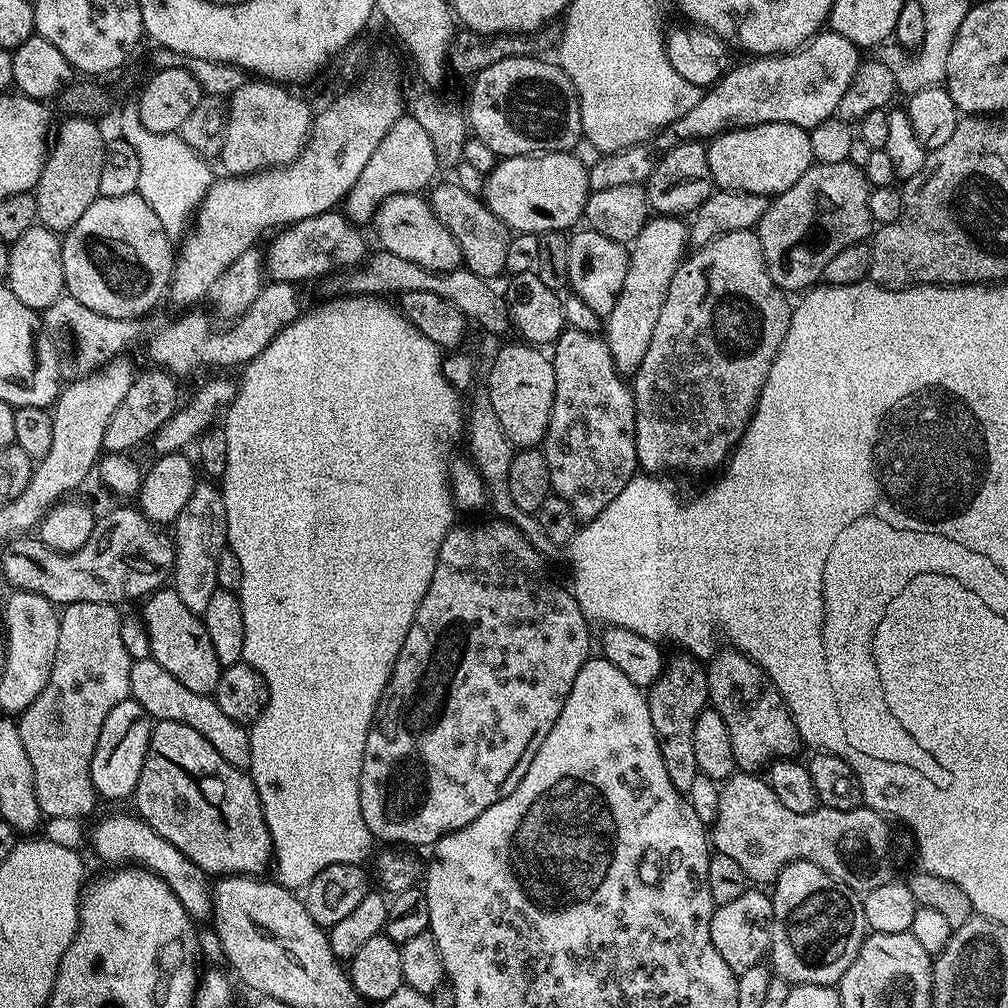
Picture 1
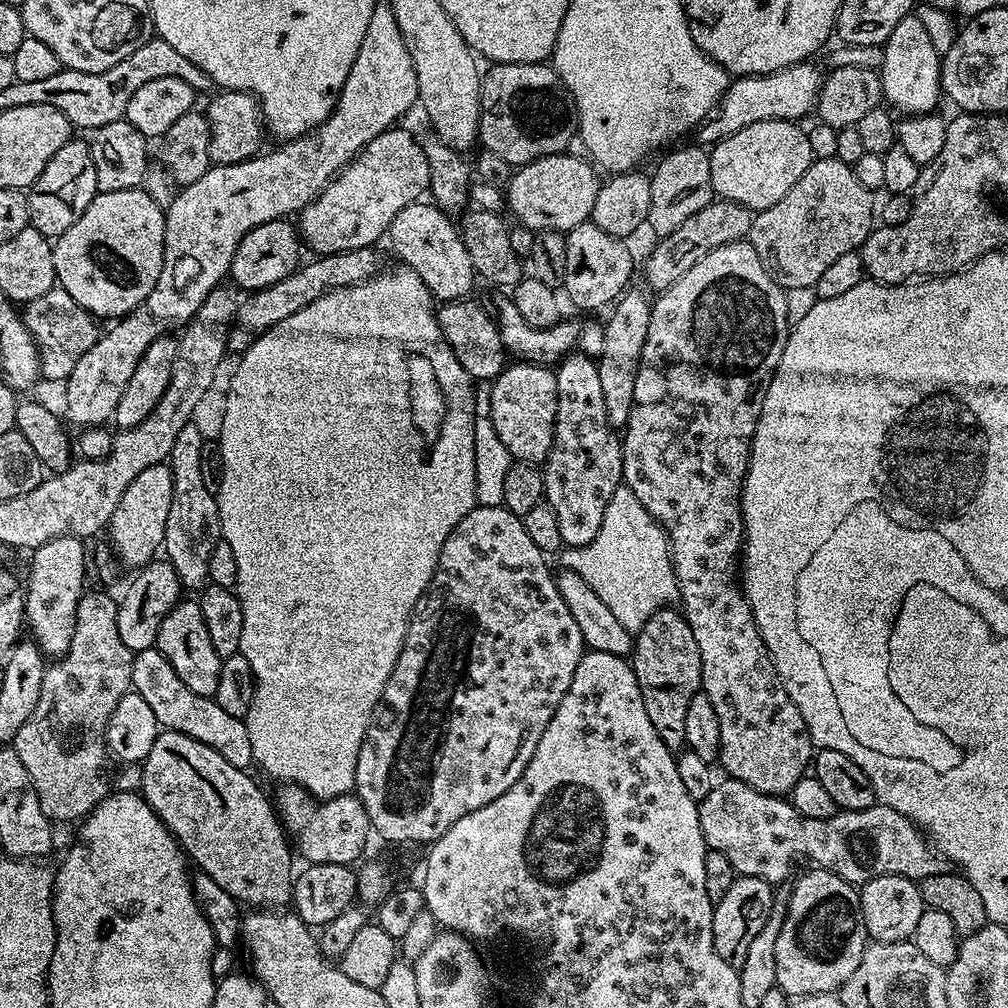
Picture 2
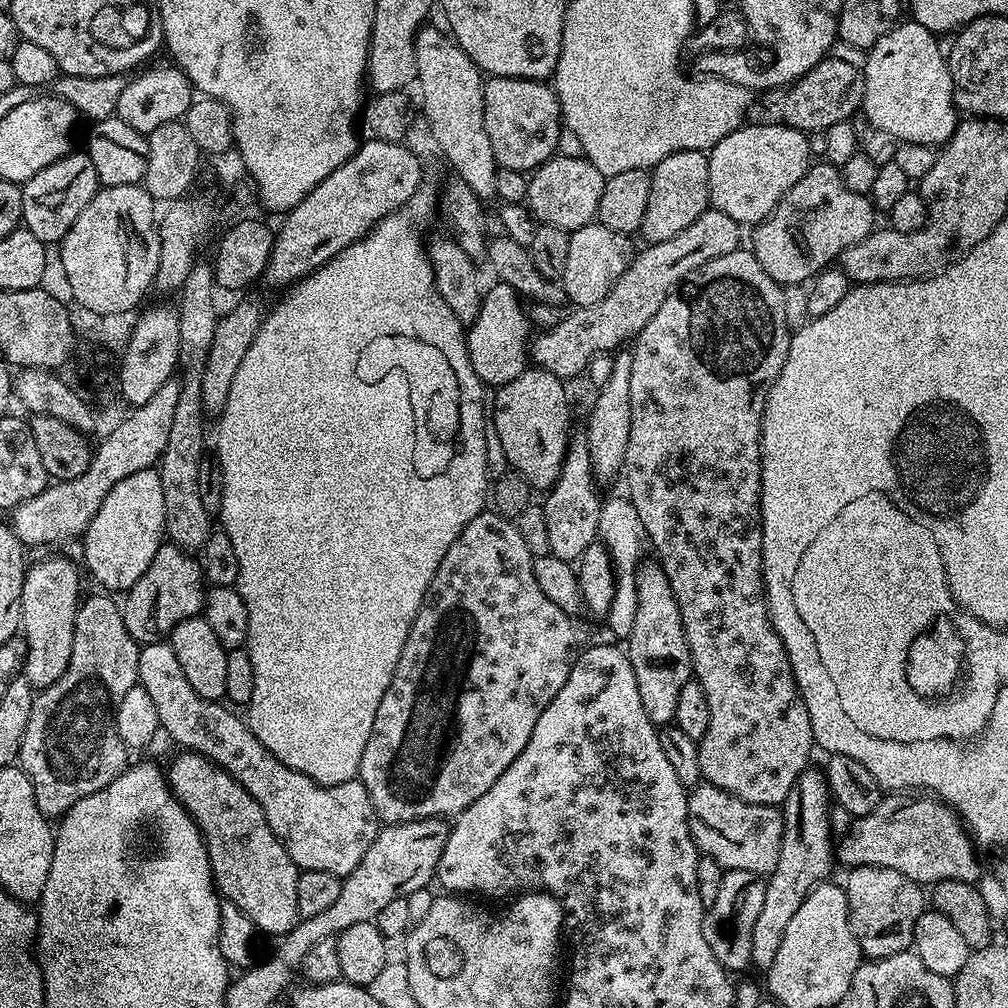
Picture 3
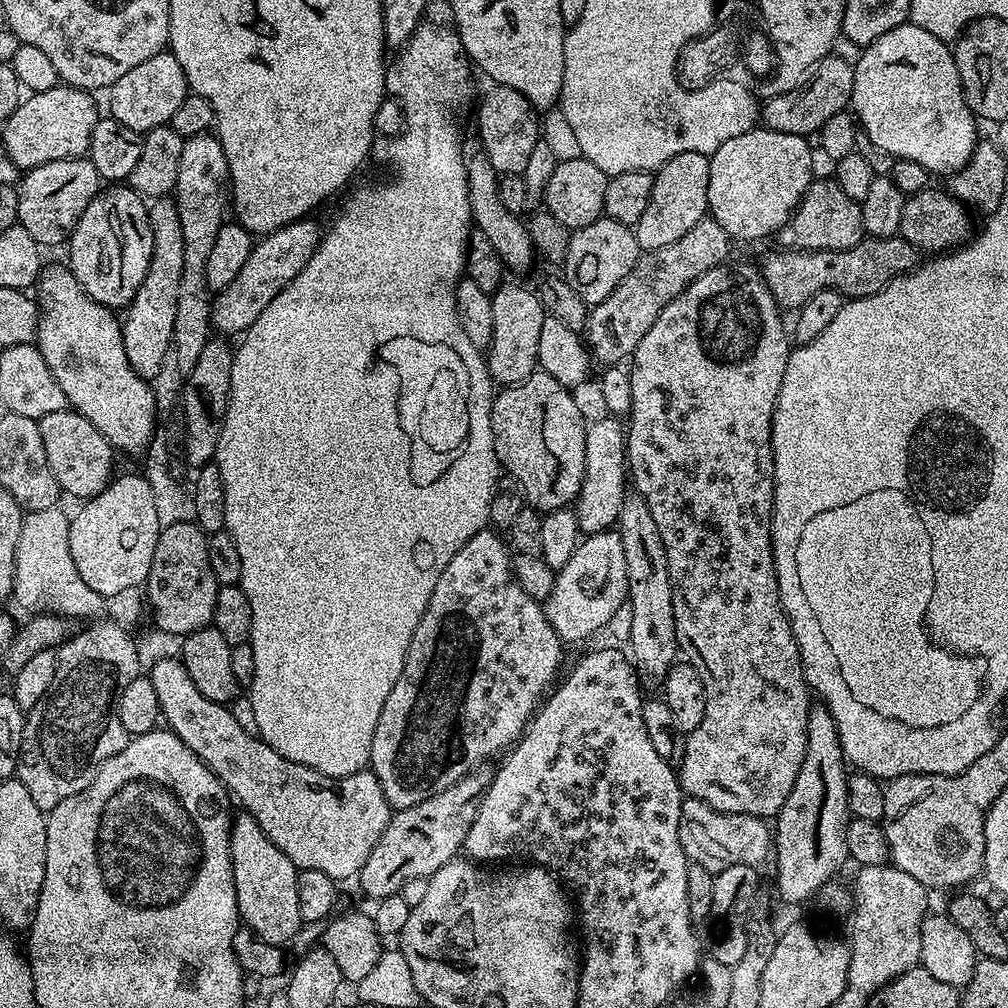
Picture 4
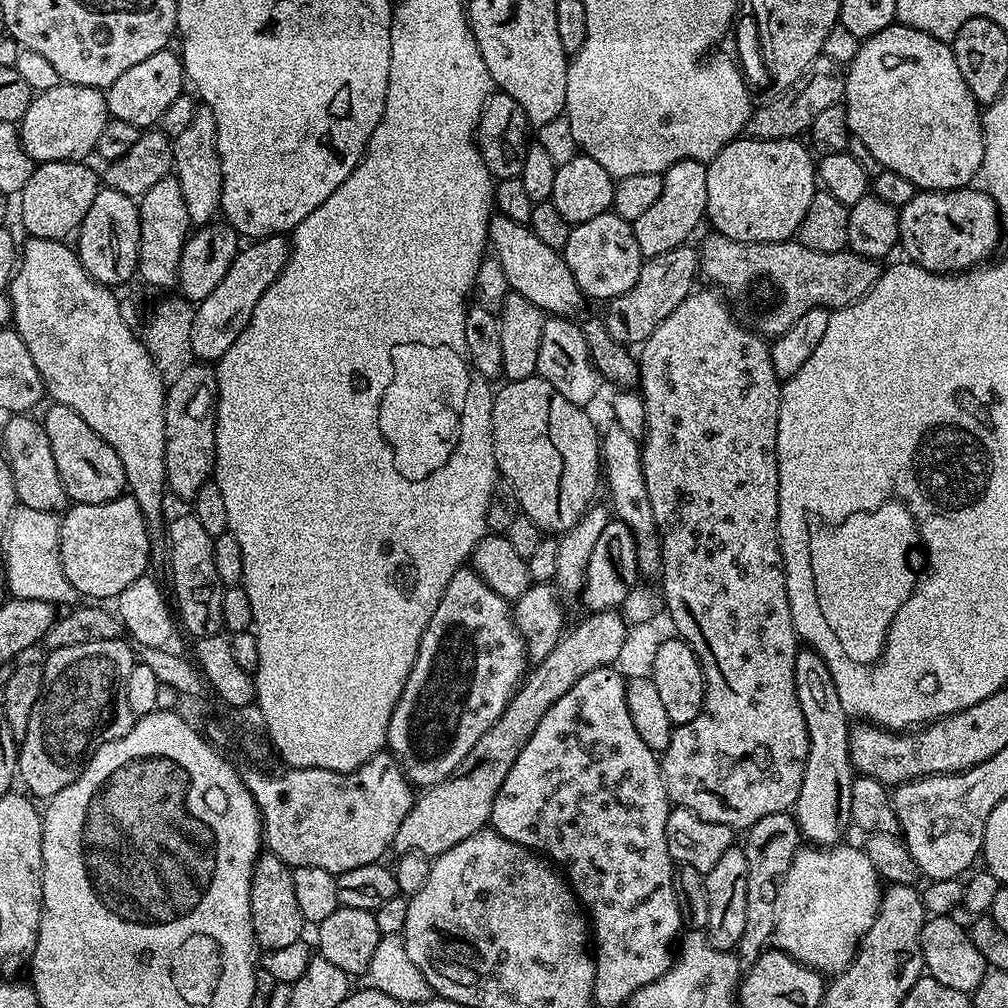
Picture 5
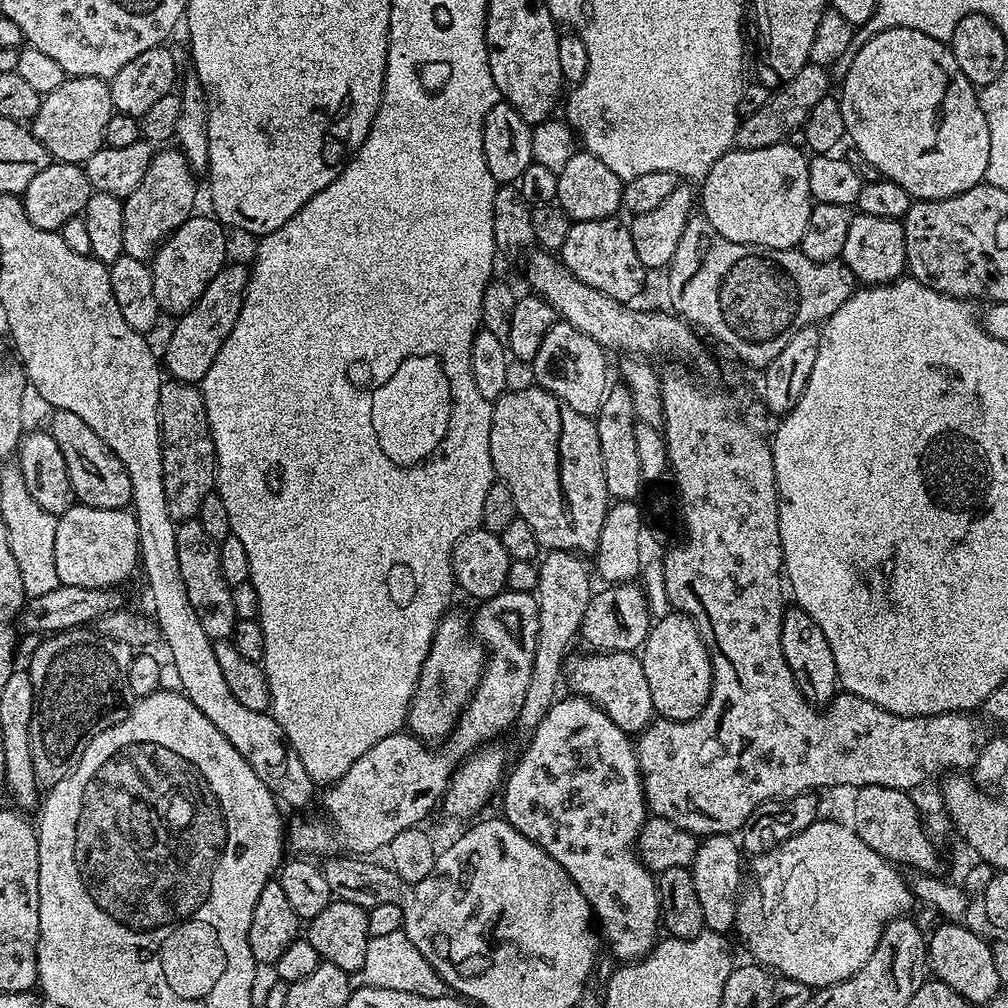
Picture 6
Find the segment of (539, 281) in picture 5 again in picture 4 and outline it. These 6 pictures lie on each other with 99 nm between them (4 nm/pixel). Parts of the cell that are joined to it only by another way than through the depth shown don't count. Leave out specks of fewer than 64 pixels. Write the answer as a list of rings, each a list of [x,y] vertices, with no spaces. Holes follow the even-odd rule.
[[[483,150],[469,151],[464,158],[466,174],[468,175],[468,197],[472,207],[472,224],[486,238],[490,238],[490,246],[498,254],[509,273],[524,272],[534,261],[534,249],[530,242],[528,225],[523,219],[519,220],[517,213],[511,208],[502,206],[502,198],[498,198],[498,174],[494,166],[486,158]]]

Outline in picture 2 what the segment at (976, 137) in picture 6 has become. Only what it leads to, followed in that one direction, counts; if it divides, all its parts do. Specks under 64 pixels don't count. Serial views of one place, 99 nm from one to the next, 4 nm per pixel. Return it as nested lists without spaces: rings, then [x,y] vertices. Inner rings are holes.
[[[909,14],[894,26],[890,38],[882,45],[884,57],[878,69],[880,91],[883,99],[900,114],[928,114],[939,100],[942,100],[940,87],[940,66],[942,53],[934,50],[934,42],[930,42],[930,34],[926,34],[926,26],[919,15]]]

